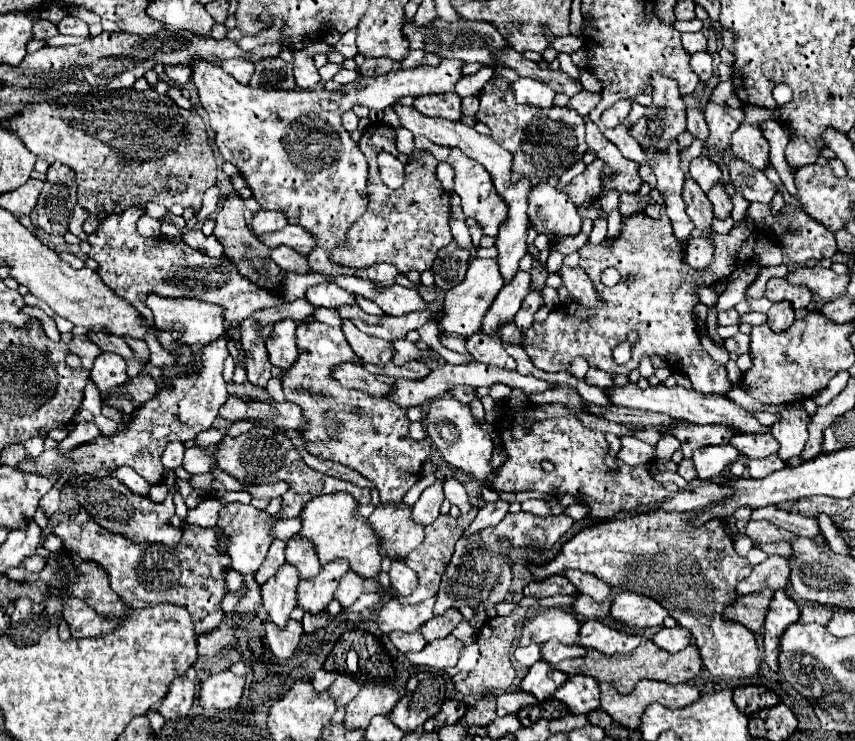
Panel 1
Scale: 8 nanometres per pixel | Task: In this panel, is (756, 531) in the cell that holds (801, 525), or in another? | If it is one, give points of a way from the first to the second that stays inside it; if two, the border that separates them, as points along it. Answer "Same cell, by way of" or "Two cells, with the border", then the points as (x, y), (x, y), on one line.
Two cells, with the border (751, 519), (756, 521), (769, 521), (770, 523), (776, 524), (779, 528), (792, 532), (794, 535), (797, 535), (798, 537)

